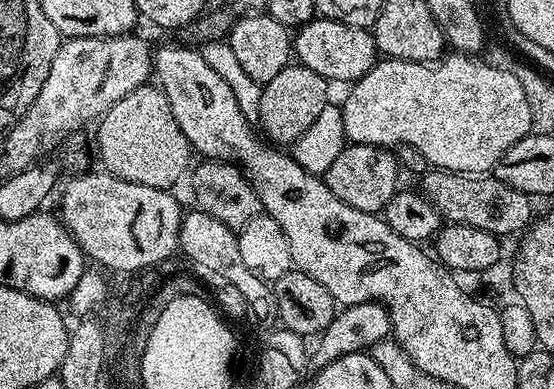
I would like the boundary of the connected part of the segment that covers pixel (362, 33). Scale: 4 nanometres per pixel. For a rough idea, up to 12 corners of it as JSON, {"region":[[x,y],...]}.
{"region":[[317,16],[295,31],[294,58],[353,83],[376,65],[371,29]]}

